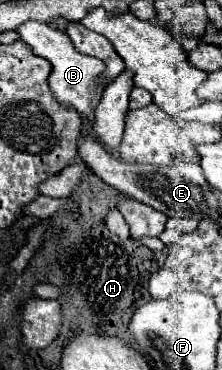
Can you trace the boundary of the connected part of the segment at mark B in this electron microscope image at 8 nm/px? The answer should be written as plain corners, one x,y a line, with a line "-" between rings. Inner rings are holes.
26,21
20,27
16,27
16,33
20,35
20,39
26,45
30,45
34,55
44,57
52,65
48,85
52,87
52,93
56,95
56,99
60,103
64,103
64,105
74,107
78,113
84,113
88,119
92,119
94,117
94,107
98,105
98,101
102,97
102,89
96,85
96,77
100,75
100,71
104,71
104,63
100,59
96,59
96,57
78,53
66,33
50,29
44,23

